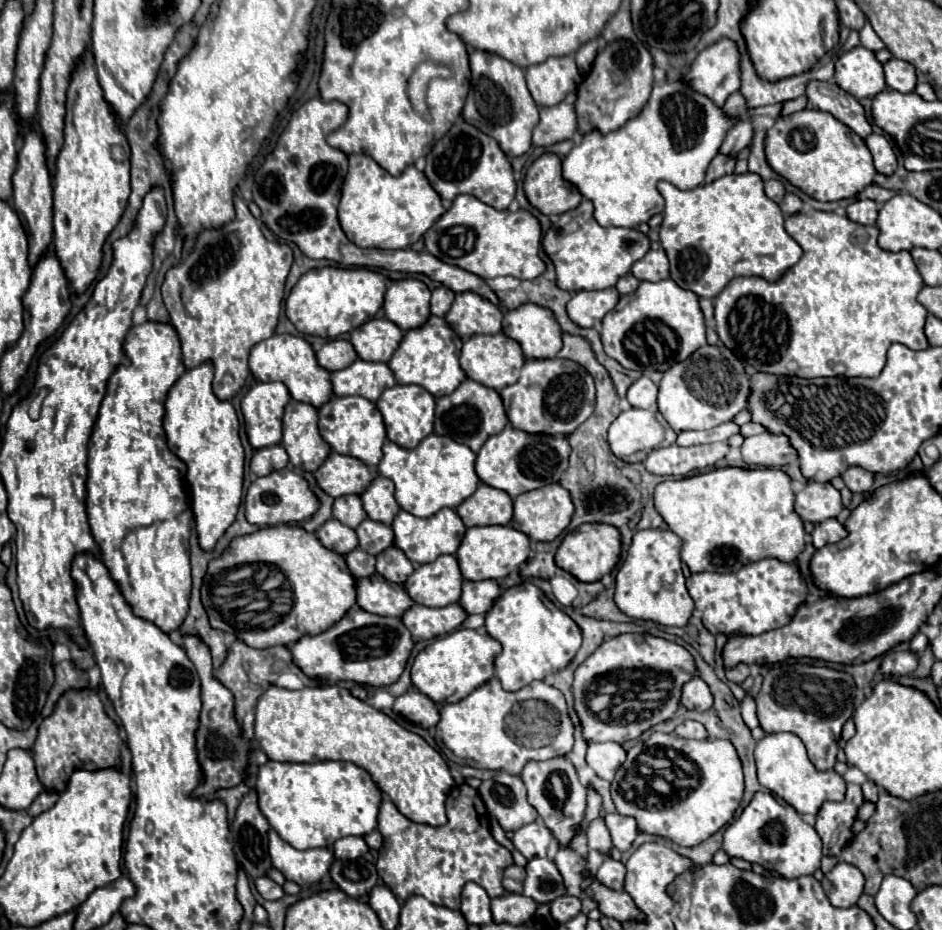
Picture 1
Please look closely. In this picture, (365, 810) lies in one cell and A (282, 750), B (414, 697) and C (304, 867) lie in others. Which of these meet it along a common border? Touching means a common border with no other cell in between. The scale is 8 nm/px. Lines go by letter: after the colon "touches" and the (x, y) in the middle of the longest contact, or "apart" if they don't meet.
A: touches (334, 760)
B: apart
C: touches (295, 846)

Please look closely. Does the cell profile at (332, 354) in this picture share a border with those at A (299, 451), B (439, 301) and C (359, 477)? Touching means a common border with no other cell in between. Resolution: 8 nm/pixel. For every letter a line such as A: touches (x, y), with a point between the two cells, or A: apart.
A: apart
B: apart
C: apart

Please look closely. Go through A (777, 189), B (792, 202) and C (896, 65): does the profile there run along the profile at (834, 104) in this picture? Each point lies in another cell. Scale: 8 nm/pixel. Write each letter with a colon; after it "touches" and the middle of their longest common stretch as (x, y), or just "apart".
A: apart
B: apart
C: apart

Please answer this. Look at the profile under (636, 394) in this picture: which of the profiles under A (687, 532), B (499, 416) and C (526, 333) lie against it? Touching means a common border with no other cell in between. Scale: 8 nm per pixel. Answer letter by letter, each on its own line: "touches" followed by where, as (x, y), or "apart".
A: apart
B: apart
C: apart

